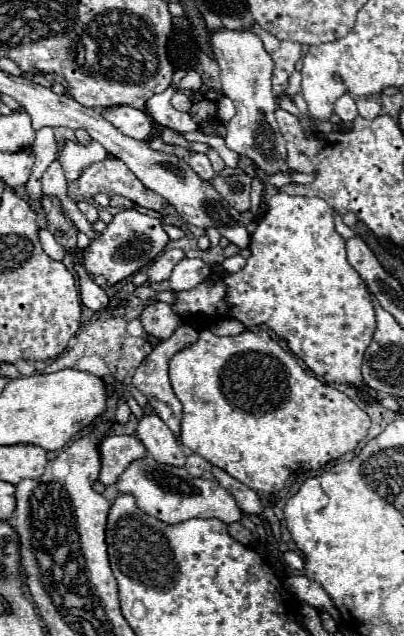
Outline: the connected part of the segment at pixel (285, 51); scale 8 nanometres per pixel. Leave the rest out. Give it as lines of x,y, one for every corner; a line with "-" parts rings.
257,24
253,28
249,28
251,32
255,32
263,44
265,50
271,54
275,68
273,68
273,92
277,96
281,96
287,88
287,80
291,76
291,72
295,70
295,62
301,58
301,44
297,42
281,42
275,36
267,34
263,28
259,28

